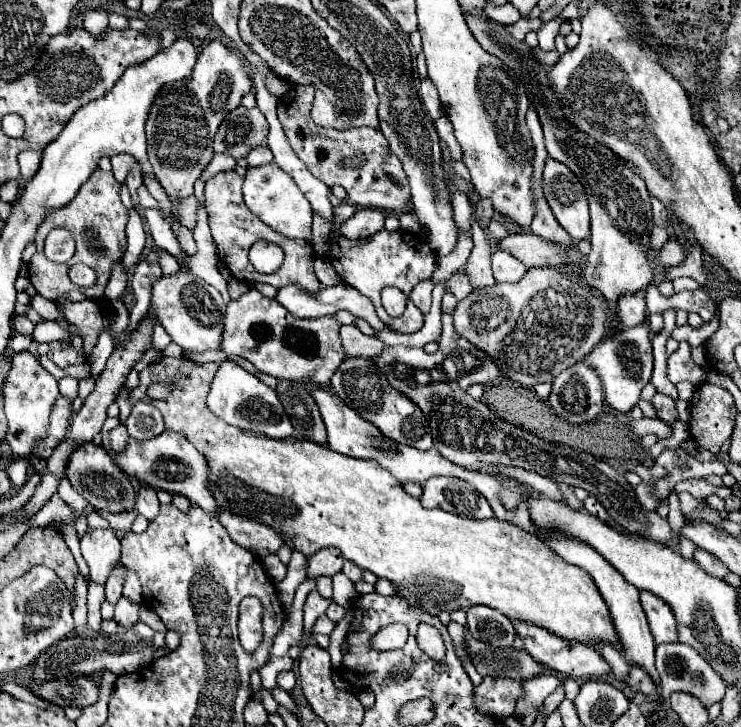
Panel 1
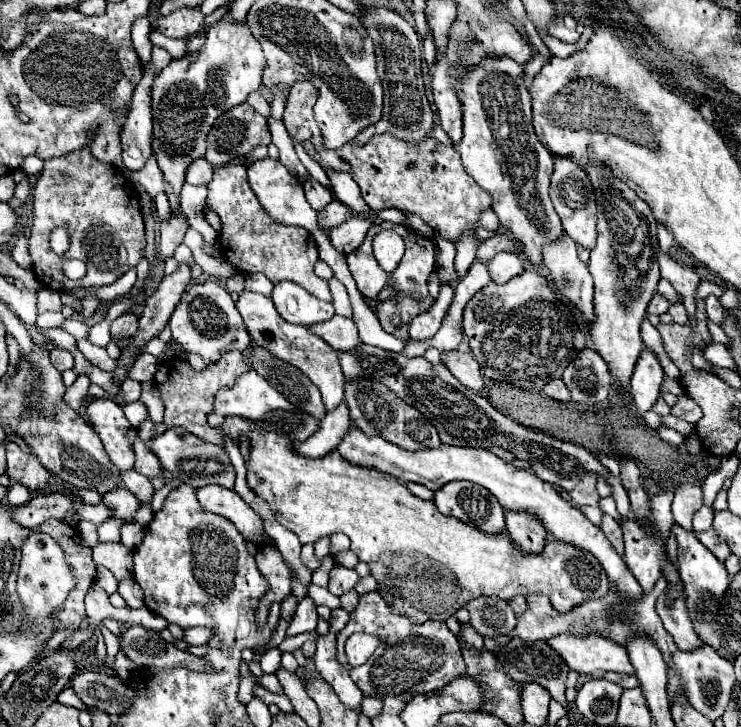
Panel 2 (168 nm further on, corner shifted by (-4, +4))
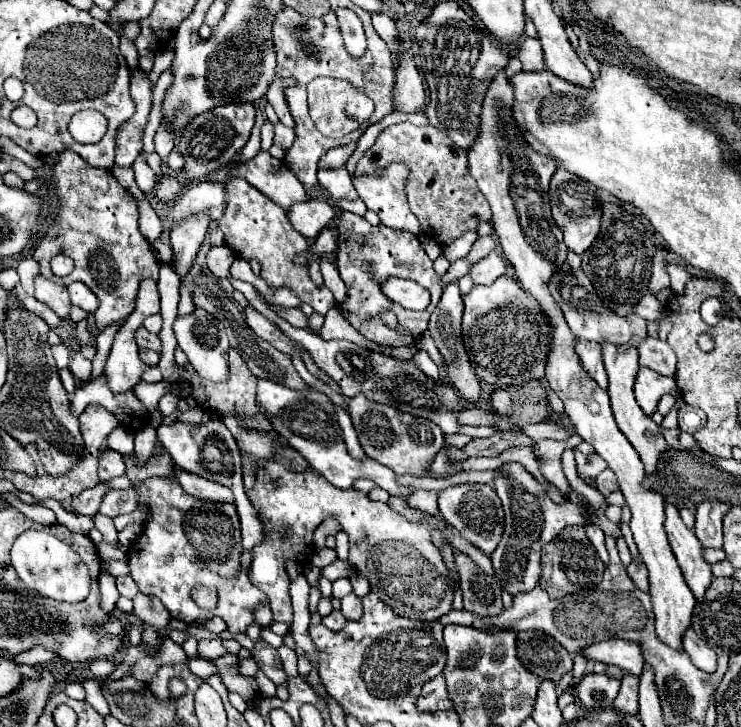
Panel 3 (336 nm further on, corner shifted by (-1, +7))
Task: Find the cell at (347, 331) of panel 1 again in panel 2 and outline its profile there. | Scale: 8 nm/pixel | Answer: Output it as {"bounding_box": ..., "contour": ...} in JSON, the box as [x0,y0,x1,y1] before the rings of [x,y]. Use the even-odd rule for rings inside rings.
{"bounding_box":[309,315,359,351],"contour":[[[333,315],[329,321],[323,321],[319,325],[309,325],[309,329],[317,337],[323,337],[323,341],[327,341],[327,345],[331,345],[333,349],[339,349],[339,351],[353,351],[359,345],[357,327],[355,327],[353,319],[347,319],[347,317]]]}

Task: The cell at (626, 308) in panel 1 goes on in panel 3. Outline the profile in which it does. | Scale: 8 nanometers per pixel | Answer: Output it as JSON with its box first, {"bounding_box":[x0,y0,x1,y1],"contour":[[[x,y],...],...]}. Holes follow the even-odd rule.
{"bounding_box":[640,336,676,376],"contour":[[[648,336],[646,340],[640,342],[640,366],[652,368],[660,372],[662,376],[674,376],[676,372],[676,354],[672,346],[658,336]]]}

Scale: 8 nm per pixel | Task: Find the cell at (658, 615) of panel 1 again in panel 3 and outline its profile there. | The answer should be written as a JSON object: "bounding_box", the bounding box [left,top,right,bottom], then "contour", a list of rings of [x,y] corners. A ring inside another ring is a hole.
{"bounding_box":[682,628,716,672],"contour":[[[688,628],[682,636],[682,648],[690,656],[692,664],[700,670],[714,672],[716,670],[716,652],[708,648],[708,644],[694,632],[694,628]]]}

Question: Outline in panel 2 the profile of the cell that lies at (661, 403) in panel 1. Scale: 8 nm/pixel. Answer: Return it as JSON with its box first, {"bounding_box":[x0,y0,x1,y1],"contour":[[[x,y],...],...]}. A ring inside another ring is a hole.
{"bounding_box":[671,393,701,425],"contour":[[[685,393],[679,397],[679,401],[677,401],[677,405],[675,407],[671,407],[671,415],[675,415],[675,417],[679,417],[679,419],[685,419],[687,423],[691,423],[691,425],[695,425],[699,419],[701,419],[701,409],[699,409],[699,405],[695,403],[695,401],[691,401],[691,397],[687,397]]]}

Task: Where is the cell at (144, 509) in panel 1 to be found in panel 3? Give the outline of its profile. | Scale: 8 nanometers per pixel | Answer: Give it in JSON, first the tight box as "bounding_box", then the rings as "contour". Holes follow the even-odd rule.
{"bounding_box":[98,450,126,482],"contour":[[[108,450],[100,456],[100,468],[98,468],[98,476],[102,482],[108,482],[110,478],[116,478],[116,476],[124,476],[126,474],[126,462],[124,462],[124,456],[114,452],[114,450]]]}

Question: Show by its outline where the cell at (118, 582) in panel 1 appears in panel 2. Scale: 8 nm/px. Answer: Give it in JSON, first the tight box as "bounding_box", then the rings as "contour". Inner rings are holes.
{"bounding_box":[93,543,133,581],"contour":[[[97,543],[93,547],[93,561],[101,561],[103,567],[113,571],[117,581],[131,577],[133,557],[123,543]]]}

